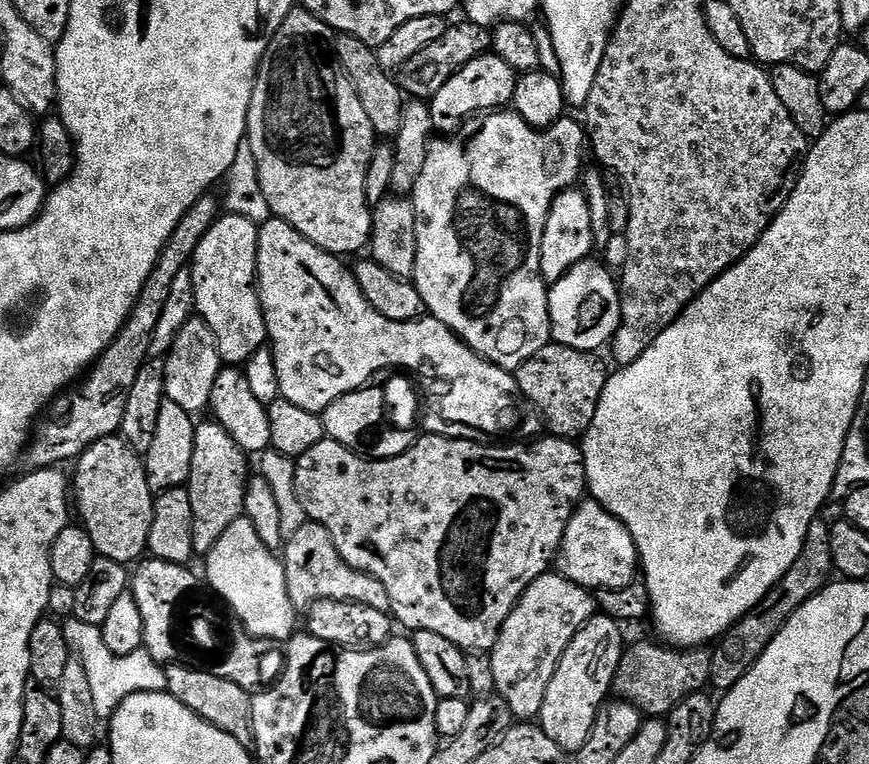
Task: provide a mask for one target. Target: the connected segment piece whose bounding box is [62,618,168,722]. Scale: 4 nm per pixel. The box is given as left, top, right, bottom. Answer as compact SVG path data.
M75 618L65 619L62 627L75 659L80 660L82 666L86 666L86 675L90 677L90 691L94 694L94 707L98 709L101 721L111 721L118 706L122 706L122 702L126 702L130 694L163 692L167 689L165 665L154 662L154 658L150 658L144 647L134 654L114 654L114 650L106 647L100 627L95 628Z

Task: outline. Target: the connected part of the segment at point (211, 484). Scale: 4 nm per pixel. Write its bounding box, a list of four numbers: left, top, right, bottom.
[186,418,250,554]

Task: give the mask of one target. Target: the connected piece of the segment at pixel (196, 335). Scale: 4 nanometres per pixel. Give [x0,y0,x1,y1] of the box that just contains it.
[164,316,222,414]

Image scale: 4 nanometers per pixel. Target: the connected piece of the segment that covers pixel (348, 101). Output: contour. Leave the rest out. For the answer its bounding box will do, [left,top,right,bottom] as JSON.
[246,6,378,258]

